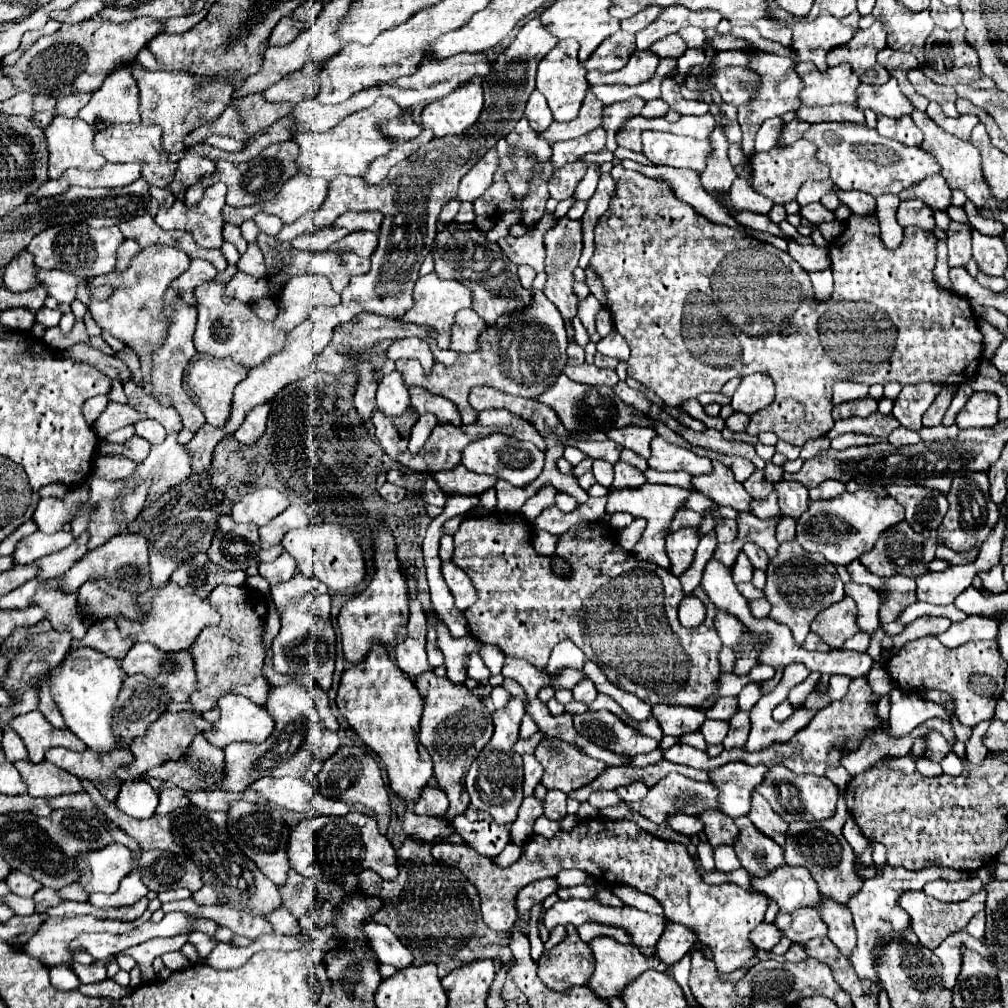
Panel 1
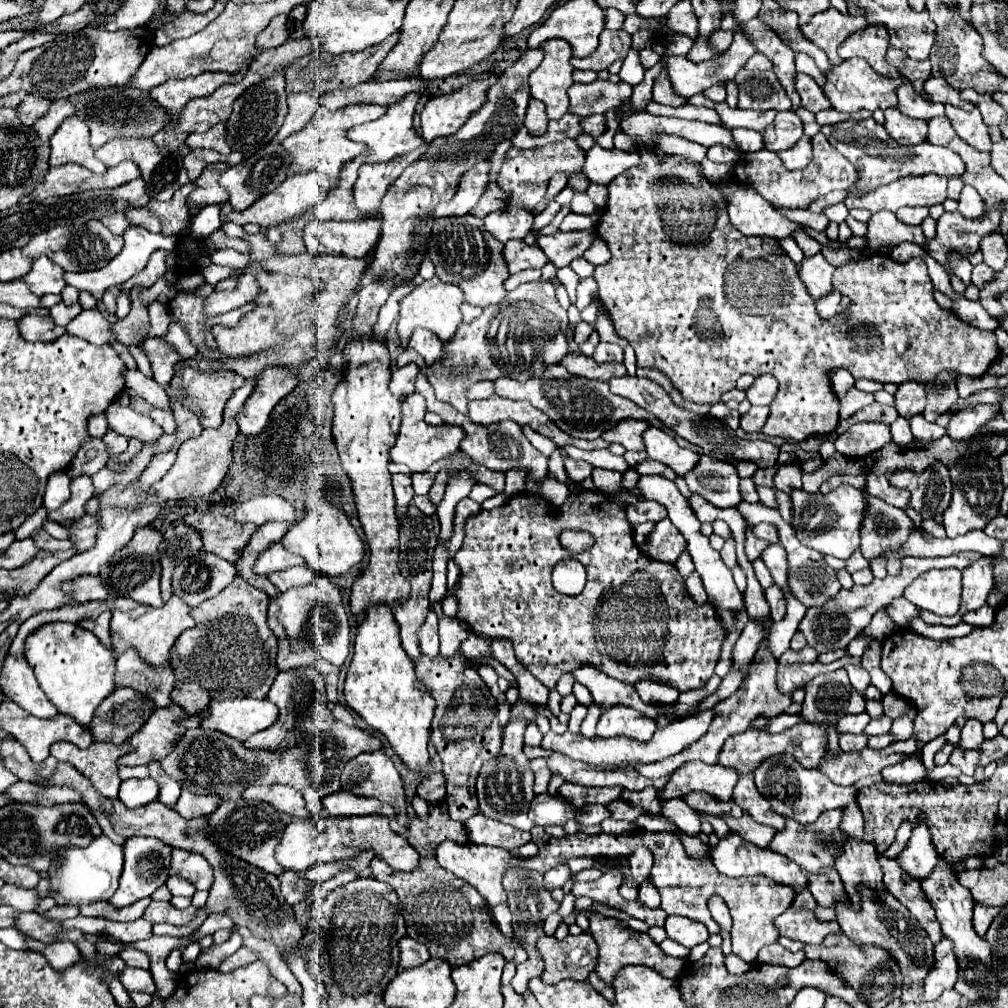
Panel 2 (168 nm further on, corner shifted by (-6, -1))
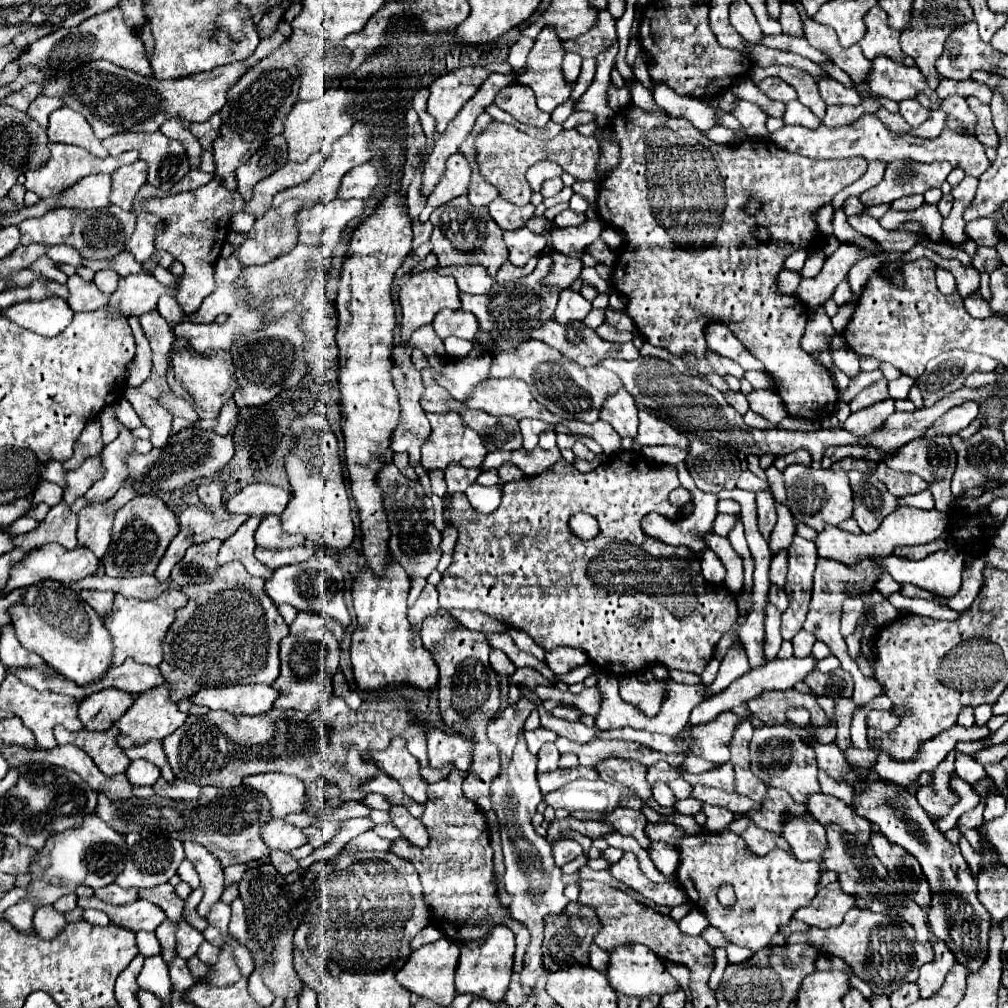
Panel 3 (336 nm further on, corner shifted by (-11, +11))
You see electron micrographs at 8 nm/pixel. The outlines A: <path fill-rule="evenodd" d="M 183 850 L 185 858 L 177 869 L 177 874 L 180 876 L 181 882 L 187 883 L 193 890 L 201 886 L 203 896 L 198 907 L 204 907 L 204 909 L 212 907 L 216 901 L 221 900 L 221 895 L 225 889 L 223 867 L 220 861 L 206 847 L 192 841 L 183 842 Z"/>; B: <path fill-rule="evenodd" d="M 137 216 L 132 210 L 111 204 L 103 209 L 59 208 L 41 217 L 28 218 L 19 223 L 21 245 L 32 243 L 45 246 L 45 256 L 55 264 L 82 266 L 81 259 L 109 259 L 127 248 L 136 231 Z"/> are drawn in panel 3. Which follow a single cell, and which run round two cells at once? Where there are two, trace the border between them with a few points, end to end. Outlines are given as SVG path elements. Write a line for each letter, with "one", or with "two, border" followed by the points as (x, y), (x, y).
A: two, border (185, 858), (191, 863), (198, 877), (199, 885)
B: two, border (44, 245), (66, 244), (71, 246), (82, 258)

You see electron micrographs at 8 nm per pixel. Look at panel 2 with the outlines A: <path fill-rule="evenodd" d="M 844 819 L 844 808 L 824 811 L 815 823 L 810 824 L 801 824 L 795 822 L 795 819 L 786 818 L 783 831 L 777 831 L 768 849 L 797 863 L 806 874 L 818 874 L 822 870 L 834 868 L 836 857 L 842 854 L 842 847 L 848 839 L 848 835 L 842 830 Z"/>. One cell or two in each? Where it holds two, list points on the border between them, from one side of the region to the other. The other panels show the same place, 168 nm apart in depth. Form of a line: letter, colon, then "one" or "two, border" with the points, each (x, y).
A: one

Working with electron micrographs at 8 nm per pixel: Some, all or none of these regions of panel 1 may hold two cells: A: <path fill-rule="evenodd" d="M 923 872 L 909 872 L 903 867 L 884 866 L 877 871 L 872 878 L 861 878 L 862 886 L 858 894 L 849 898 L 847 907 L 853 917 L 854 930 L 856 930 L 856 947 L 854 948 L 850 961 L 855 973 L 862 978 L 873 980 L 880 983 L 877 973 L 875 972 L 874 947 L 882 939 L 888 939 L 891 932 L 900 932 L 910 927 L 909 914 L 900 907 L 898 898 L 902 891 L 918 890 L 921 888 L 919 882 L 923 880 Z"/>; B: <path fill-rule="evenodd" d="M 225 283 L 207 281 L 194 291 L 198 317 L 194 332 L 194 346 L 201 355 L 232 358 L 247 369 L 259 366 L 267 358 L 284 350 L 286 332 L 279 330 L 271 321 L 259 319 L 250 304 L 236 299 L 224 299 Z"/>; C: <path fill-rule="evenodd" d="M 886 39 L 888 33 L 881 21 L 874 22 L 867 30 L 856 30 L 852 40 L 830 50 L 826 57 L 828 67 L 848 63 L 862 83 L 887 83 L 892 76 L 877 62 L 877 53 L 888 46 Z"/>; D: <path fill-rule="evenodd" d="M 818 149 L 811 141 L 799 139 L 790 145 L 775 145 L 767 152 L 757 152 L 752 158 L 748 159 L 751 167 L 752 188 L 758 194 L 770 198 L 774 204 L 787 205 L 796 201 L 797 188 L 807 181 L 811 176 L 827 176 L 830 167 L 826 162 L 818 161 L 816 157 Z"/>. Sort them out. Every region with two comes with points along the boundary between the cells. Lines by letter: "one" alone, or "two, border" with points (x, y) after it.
A: one
B: one
C: one
D: one

